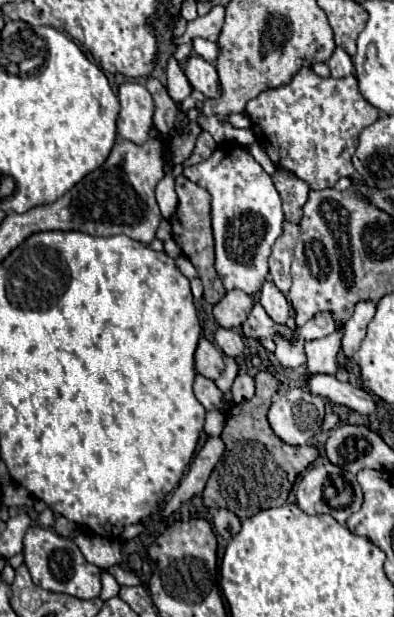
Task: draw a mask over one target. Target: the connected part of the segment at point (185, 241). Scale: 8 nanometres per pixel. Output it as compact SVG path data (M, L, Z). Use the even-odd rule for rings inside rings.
M184 175L176 177L176 195L178 195L178 209L176 209L174 217L170 219L170 223L172 223L172 235L174 235L176 243L182 247L184 255L196 267L198 277L200 277L200 281L204 285L204 299L214 305L214 303L218 303L224 297L226 289L218 281L218 275L216 275L216 269L214 269L214 241L212 241L212 223L210 223L210 195L200 185L196 185L190 179L186 179Z

